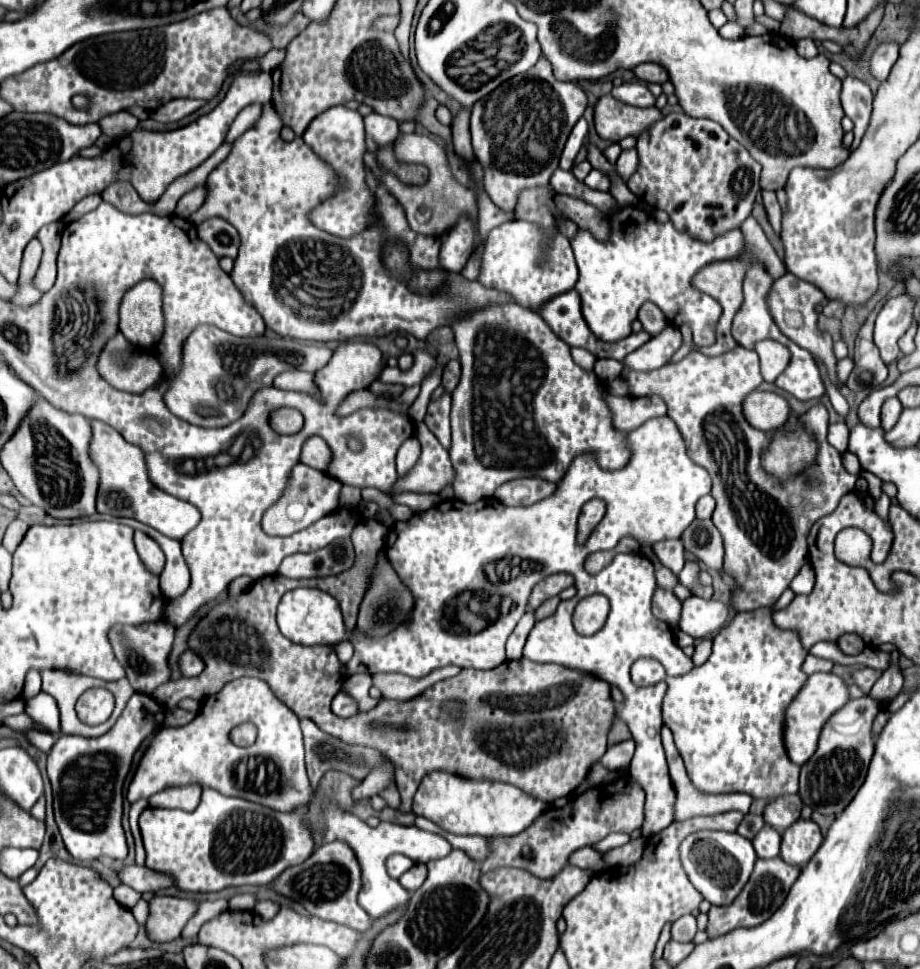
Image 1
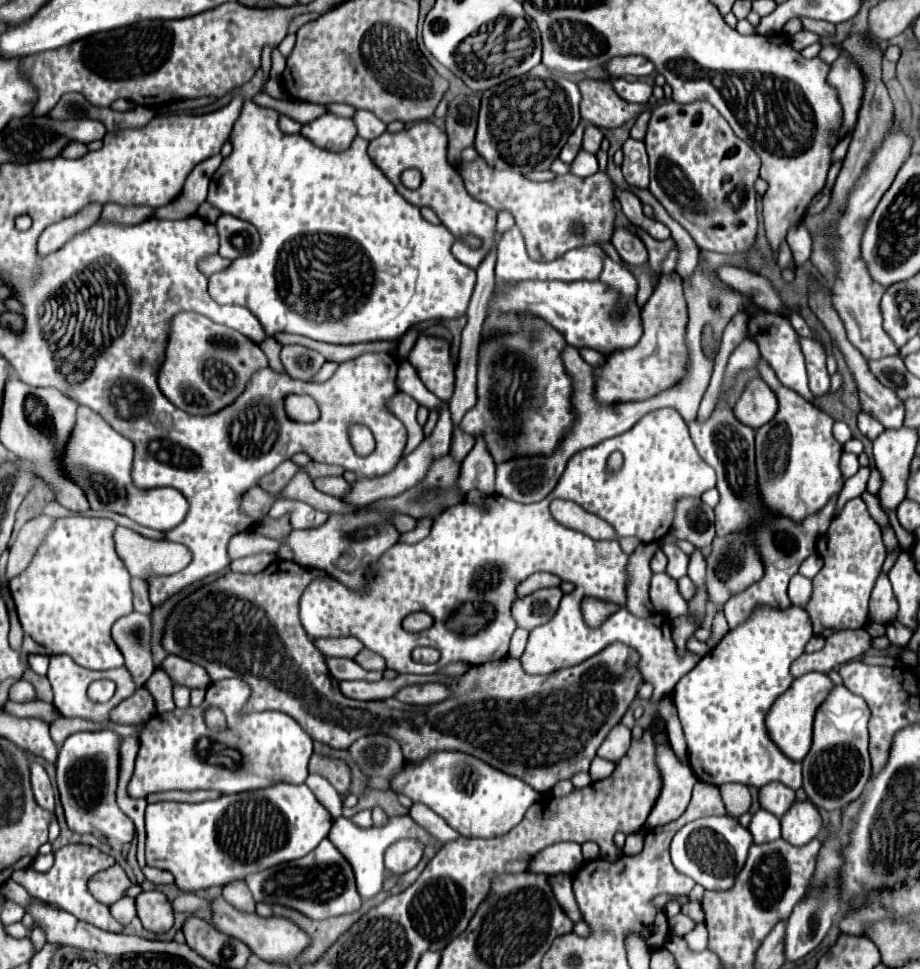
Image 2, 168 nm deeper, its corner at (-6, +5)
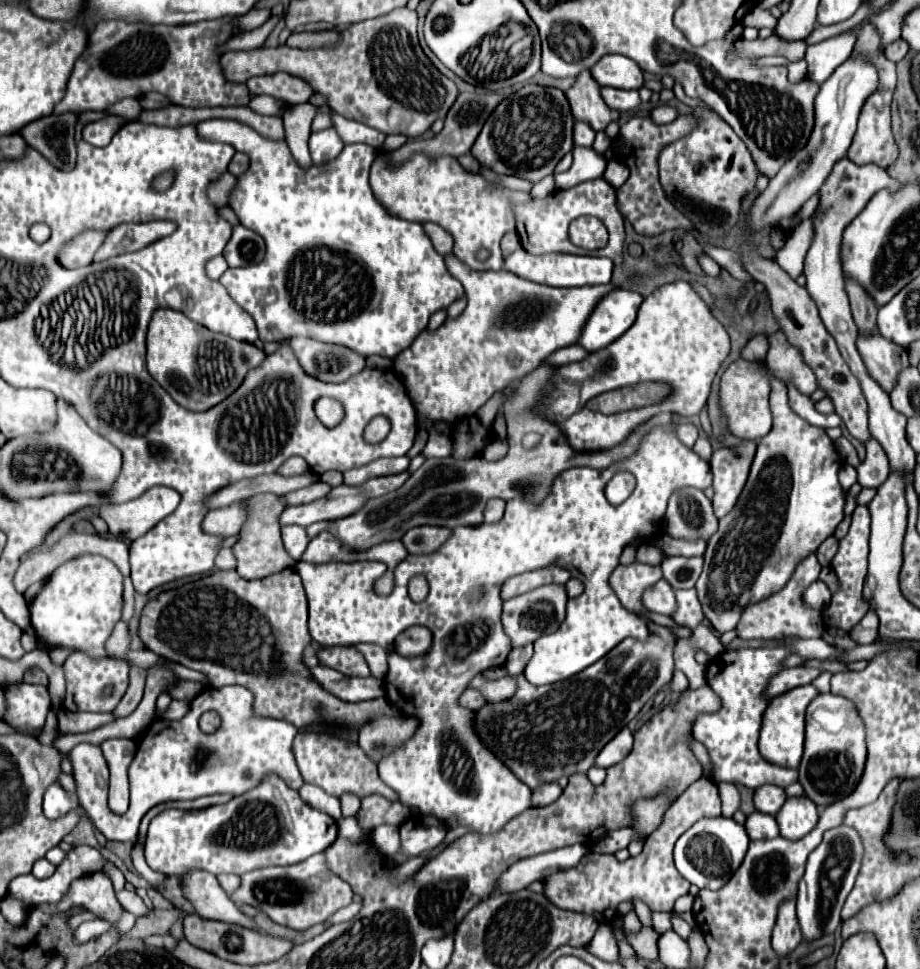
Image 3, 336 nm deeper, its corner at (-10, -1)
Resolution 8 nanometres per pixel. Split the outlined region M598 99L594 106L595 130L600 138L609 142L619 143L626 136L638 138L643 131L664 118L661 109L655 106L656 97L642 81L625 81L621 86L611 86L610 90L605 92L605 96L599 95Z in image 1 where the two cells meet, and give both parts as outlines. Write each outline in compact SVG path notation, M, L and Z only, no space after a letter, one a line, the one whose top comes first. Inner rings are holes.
M632 80L610 88L609 93L615 100L619 100L628 106L638 108L647 108L655 106L656 97L649 91L646 83L638 80Z
M609 91L598 96L594 108L595 130L609 142L619 143L626 136L638 138L643 131L664 118L657 106L638 108L615 100Z

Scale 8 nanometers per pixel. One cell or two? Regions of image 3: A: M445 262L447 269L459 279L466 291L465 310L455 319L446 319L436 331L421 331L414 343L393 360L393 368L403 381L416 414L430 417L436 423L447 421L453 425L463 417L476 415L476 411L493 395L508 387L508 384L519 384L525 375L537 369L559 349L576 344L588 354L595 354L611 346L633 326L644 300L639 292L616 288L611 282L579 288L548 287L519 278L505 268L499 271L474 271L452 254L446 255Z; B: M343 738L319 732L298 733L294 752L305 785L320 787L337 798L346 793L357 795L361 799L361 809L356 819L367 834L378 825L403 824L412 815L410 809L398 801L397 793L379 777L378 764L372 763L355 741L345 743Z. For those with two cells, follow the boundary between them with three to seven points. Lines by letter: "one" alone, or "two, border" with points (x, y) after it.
A: two, border (615, 288), (606, 291), (592, 305), (579, 329), (576, 343)
B: two, border (361, 799), (369, 794), (378, 793), (389, 800), (397, 801)

